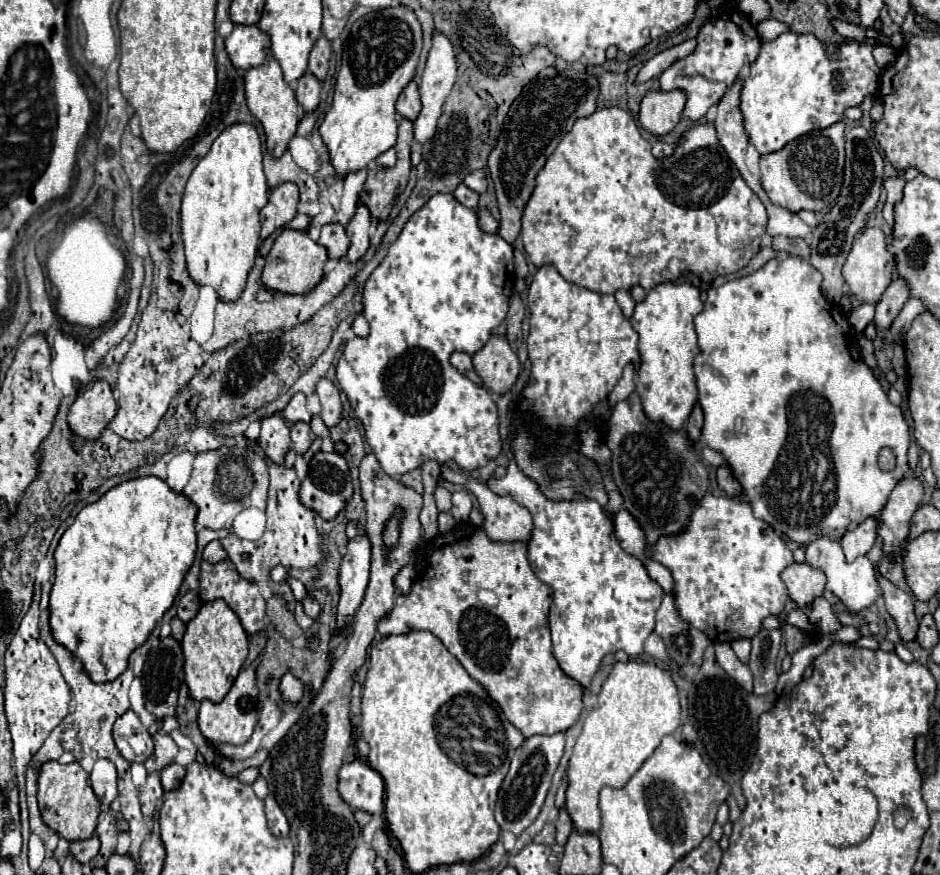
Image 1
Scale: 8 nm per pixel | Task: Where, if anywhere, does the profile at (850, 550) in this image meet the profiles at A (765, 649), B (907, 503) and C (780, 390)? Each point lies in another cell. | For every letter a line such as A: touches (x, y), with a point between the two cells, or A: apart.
A: apart
B: touches (877, 526)
C: touches (857, 526)

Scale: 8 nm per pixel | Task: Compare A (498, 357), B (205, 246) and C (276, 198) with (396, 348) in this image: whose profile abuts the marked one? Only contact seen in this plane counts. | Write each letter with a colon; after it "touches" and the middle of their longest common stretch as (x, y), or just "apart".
A: touches (482, 347)
B: apart
C: apart

